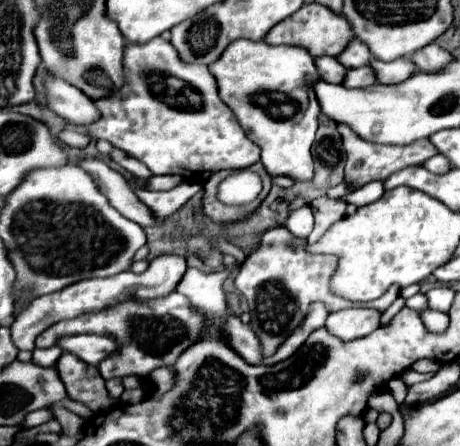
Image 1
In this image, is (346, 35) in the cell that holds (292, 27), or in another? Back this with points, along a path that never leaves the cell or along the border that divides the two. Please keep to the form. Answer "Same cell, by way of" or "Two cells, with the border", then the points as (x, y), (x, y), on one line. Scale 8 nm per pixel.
Same cell, by way of (296, 28)

